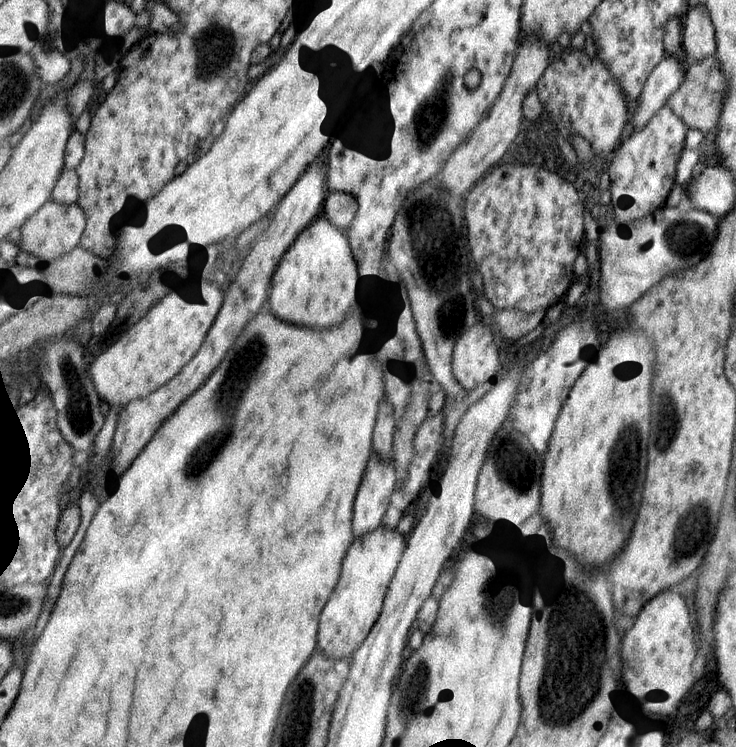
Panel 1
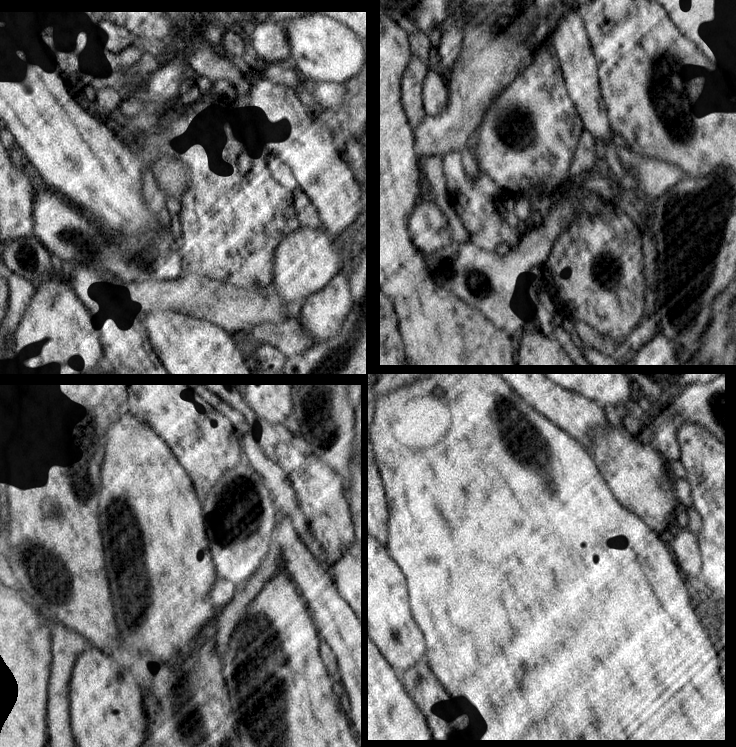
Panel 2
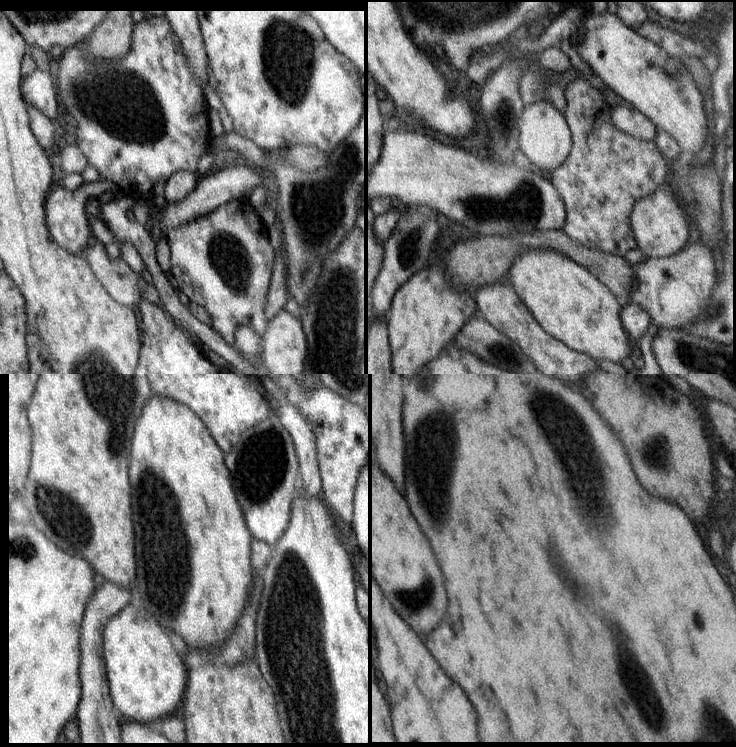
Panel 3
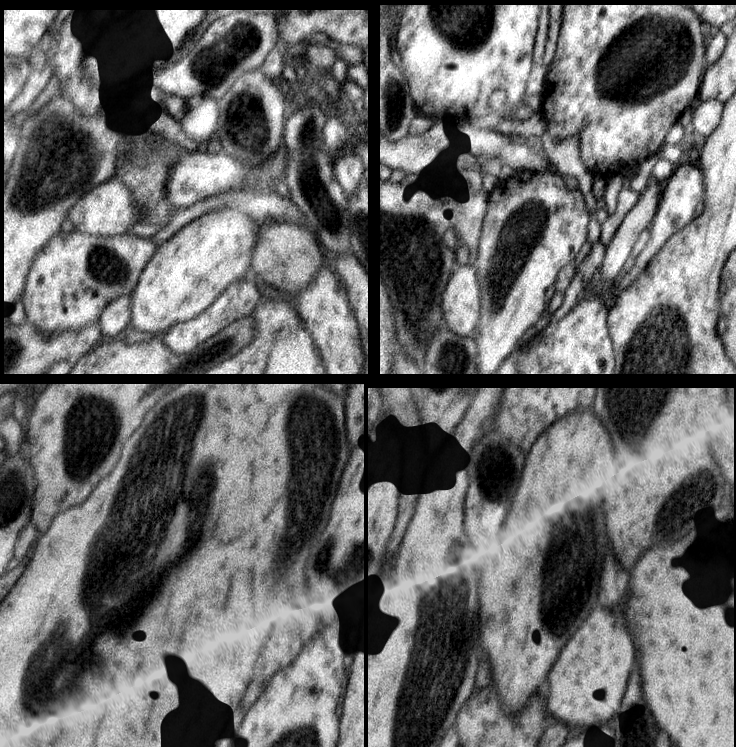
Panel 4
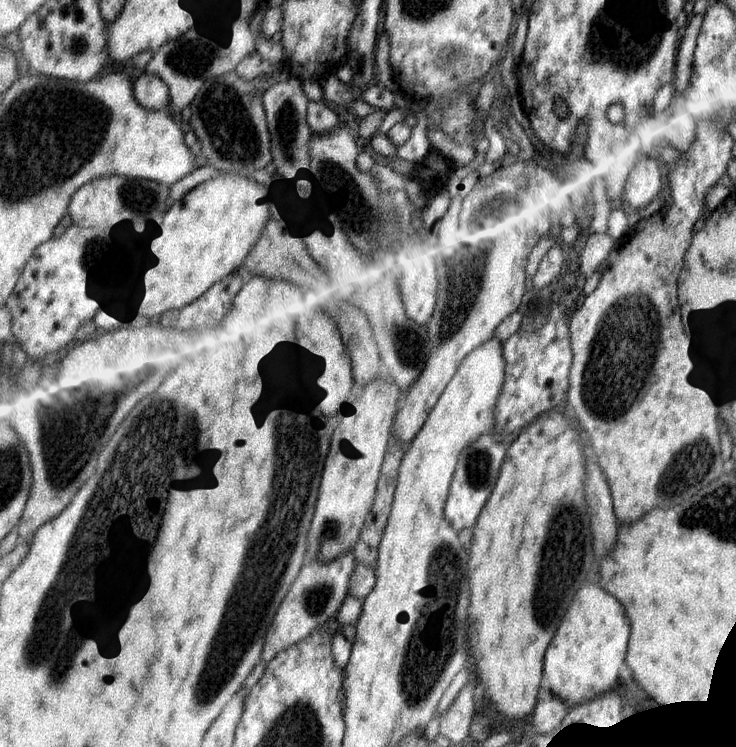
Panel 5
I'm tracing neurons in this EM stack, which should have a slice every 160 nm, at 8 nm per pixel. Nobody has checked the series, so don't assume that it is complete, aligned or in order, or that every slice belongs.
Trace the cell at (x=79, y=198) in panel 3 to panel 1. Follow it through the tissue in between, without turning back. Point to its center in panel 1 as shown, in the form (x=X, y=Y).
(x=713, y=192)

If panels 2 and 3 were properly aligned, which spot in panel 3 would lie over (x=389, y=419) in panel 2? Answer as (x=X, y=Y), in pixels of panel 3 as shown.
(x=408, y=387)

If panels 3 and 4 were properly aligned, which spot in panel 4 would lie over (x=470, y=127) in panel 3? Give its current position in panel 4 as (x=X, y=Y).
(x=283, y=106)

